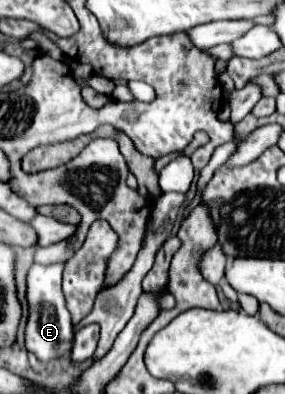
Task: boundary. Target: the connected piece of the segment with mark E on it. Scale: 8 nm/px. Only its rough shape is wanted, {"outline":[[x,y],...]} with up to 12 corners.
{"outline":[[64,264],[28,272],[26,348],[40,362],[72,350]]}

